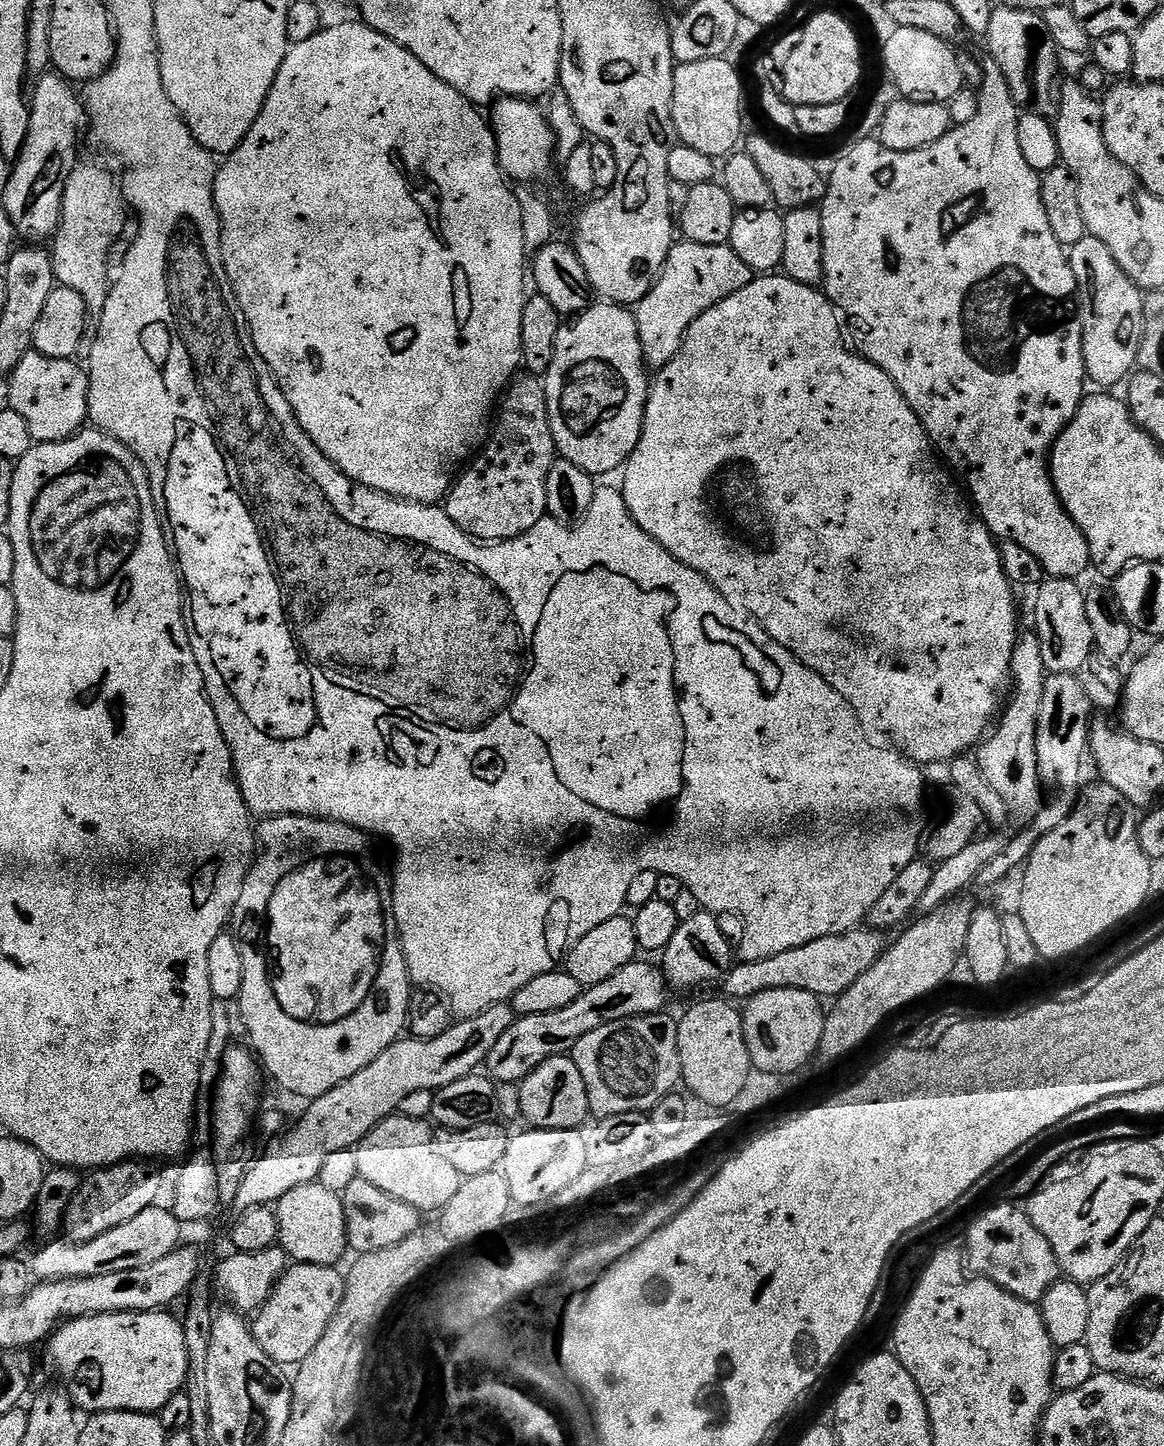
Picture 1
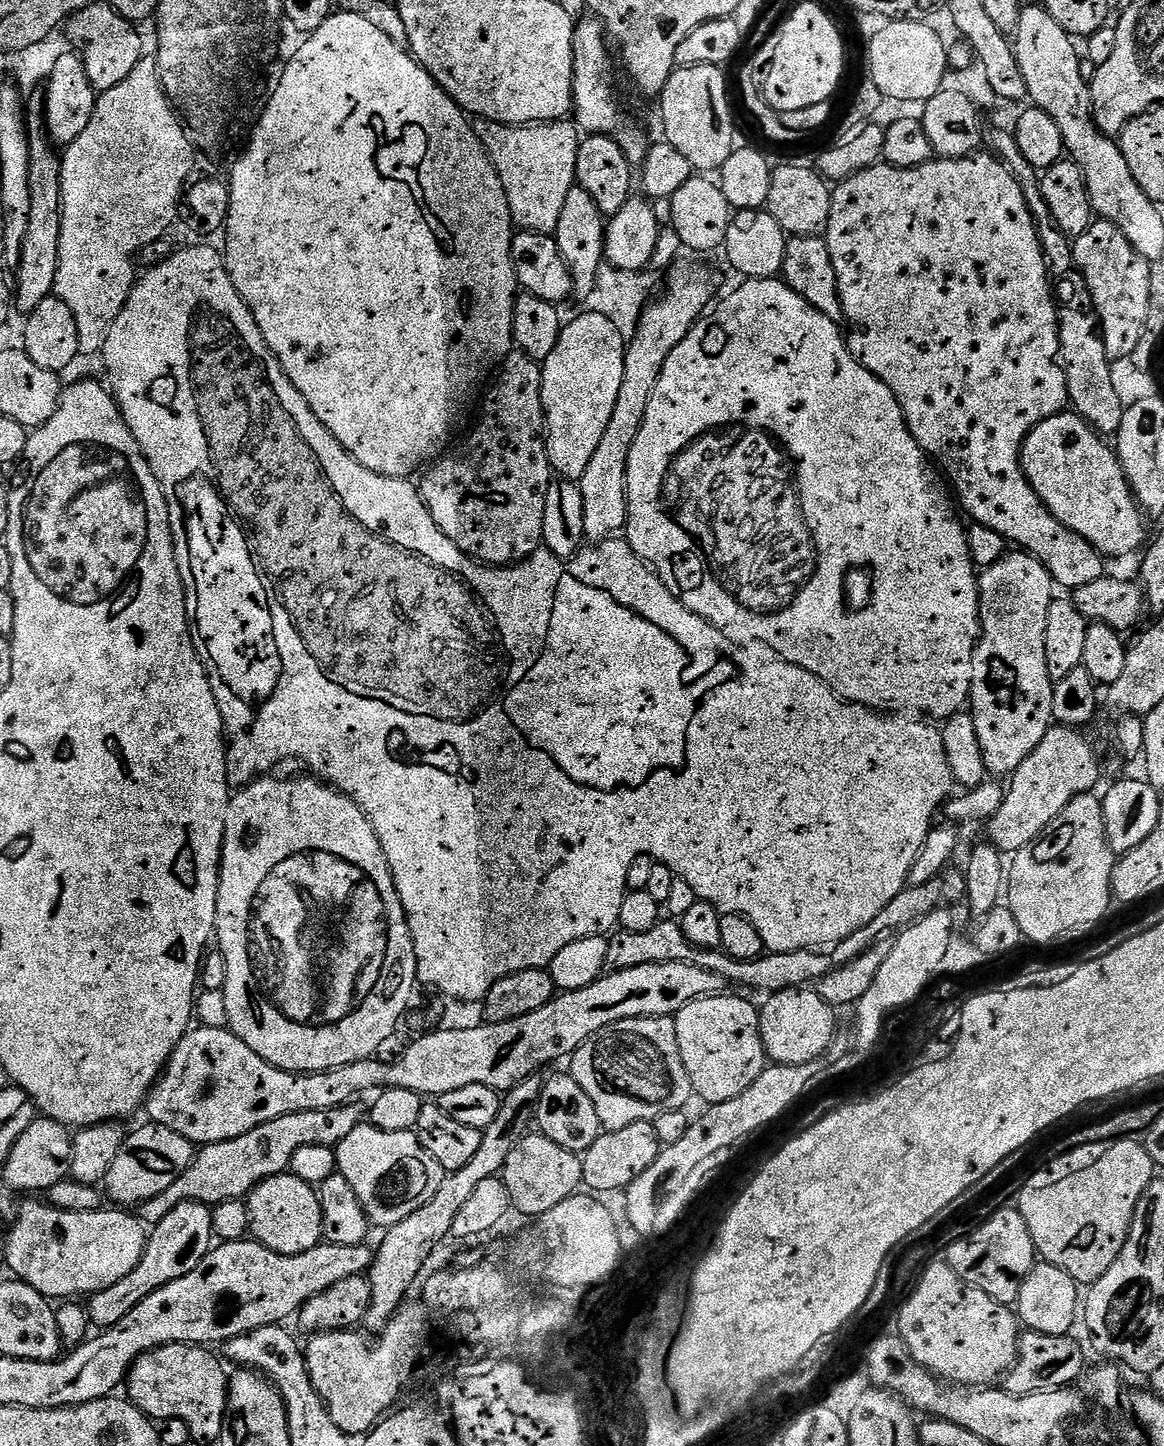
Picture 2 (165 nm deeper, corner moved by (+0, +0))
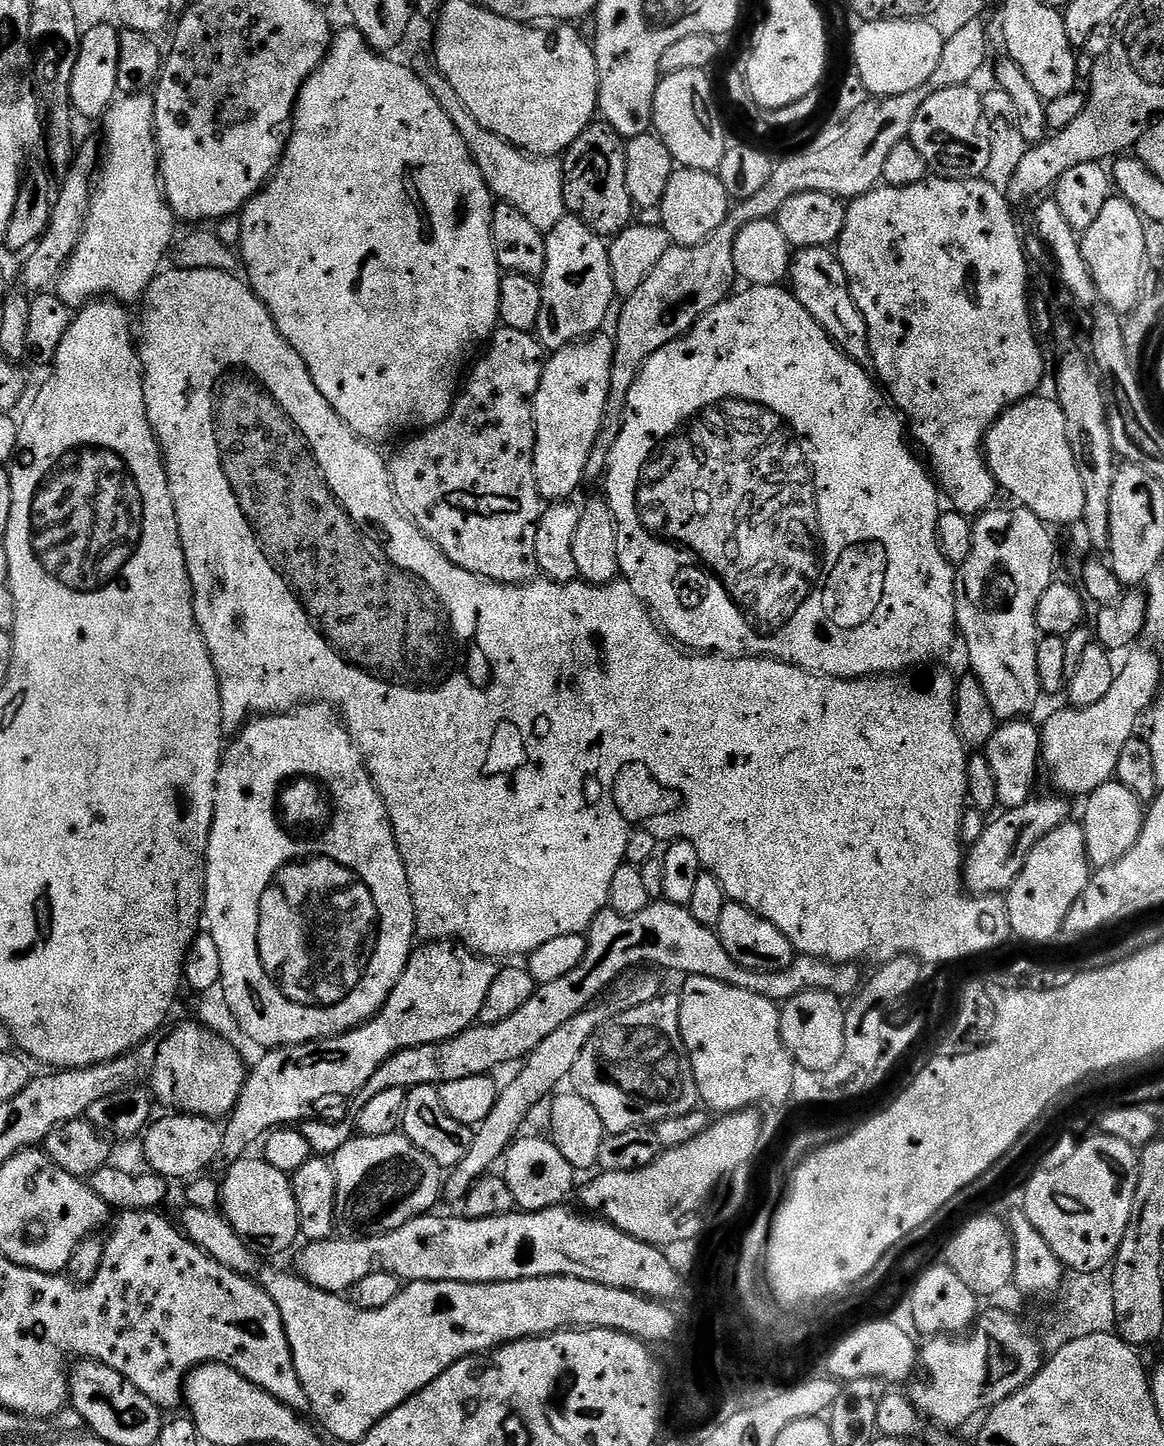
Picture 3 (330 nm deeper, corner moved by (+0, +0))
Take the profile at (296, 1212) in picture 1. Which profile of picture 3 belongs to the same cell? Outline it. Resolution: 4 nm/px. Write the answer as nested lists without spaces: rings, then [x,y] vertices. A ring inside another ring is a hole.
[[[263,1158],[252,1159],[235,1160],[227,1165],[228,1173],[222,1179],[222,1215],[253,1249],[261,1253],[284,1252],[301,1239],[298,1202],[294,1202],[289,1173],[274,1170]]]

